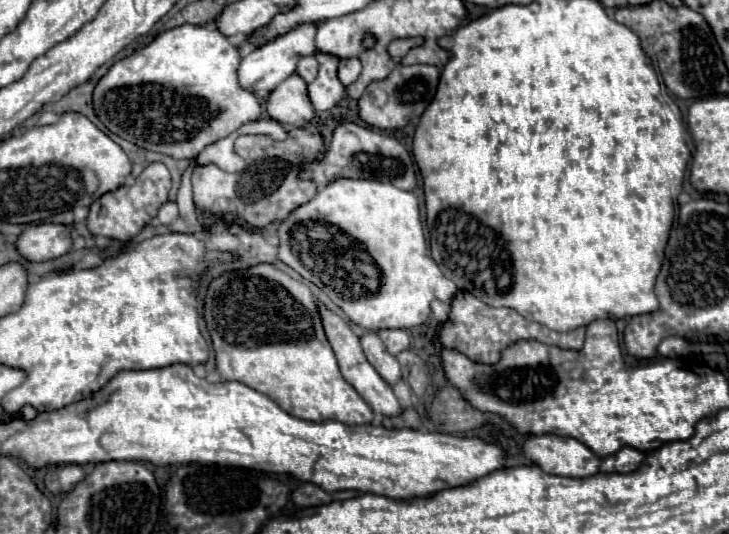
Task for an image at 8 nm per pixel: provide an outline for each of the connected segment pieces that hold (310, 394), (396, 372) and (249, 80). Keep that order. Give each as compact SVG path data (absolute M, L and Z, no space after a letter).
M257 264L251 268L225 272L219 278L213 278L207 286L203 302L203 318L213 340L221 380L245 382L247 386L253 386L253 390L269 394L269 398L273 398L273 402L277 402L285 412L303 420L339 420L349 426L371 422L373 410L355 392L355 388L343 380L339 372L335 354L325 338L321 318L317 314L315 296L305 284L293 280L285 272L277 270L273 264Z
M365 334L361 338L361 346L363 346L367 362L377 370L377 374L381 374L381 378L389 386L395 386L401 380L401 366L397 362L397 358L391 356L385 350L383 342L379 340L379 336L377 334Z
M301 24L295 30L275 38L273 42L267 42L265 46L261 46L261 48L253 50L249 56L245 56L237 70L241 86L245 86L245 90L253 90L253 94L257 94L257 98L265 98L279 82L283 82L287 76L291 76L295 72L297 60L301 56L315 54L315 44L313 44L315 30L317 30L315 24Z

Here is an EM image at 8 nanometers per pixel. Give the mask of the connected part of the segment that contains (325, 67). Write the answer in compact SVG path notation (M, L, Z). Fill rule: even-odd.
M315 54L319 62L317 78L307 86L309 100L315 110L329 110L333 108L345 94L345 86L337 78L339 58L329 54Z

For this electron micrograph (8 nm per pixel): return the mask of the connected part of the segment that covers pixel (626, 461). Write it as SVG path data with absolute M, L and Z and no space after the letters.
M621 448L619 452L601 460L601 472L605 472L605 474L609 474L609 472L627 474L627 472L637 470L637 466L641 464L643 458L645 458L645 454L635 450L635 448Z

